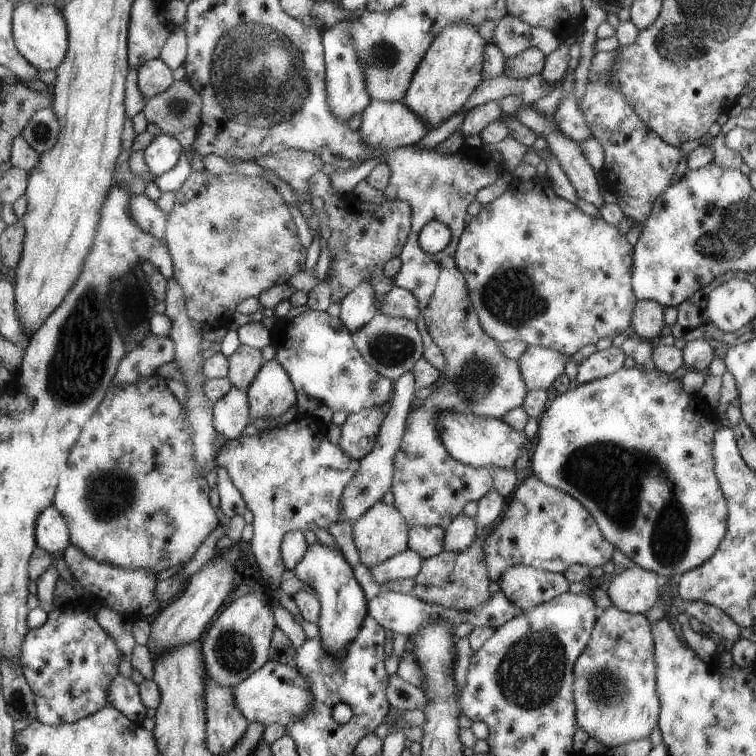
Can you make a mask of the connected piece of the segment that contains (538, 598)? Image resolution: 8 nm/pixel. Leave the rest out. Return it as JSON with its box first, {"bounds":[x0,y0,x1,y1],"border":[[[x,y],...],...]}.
{"bounds":[497,565,569,611],"border":[[[527,565],[507,568],[497,583],[500,591],[522,611],[567,592],[569,584],[561,573]]]}

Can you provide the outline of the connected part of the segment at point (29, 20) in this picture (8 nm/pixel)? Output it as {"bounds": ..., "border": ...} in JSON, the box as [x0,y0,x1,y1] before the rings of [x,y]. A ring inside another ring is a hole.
{"bounds":[12,1,68,71],"border":[[[19,1],[12,10],[12,35],[16,49],[38,71],[53,71],[64,60],[68,48],[68,29],[61,9],[55,5]]]}

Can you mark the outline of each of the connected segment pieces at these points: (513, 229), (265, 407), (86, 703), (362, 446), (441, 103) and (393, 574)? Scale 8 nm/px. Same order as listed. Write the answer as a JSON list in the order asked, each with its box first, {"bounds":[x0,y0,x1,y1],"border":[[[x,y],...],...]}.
[{"bounds":[455,179,636,357],"border":[[[528,179],[519,182],[518,190],[515,188],[515,192],[501,194],[493,201],[484,204],[479,213],[471,217],[469,224],[465,226],[465,232],[461,234],[461,238],[458,238],[455,261],[464,275],[468,299],[477,313],[478,321],[485,334],[494,338],[499,344],[517,339],[526,345],[539,345],[570,357],[582,346],[594,345],[599,338],[604,336],[612,339],[629,326],[631,310],[633,306],[636,306],[636,295],[631,292],[632,282],[629,282],[629,276],[632,276],[631,252],[635,252],[634,248],[631,248],[627,239],[619,234],[615,226],[607,224],[600,216],[587,216],[574,204],[555,196],[555,193],[549,196],[543,190],[543,184],[539,180]]]},{"bounds":[246,358,295,421],"border":[[[274,358],[264,361],[264,364],[256,374],[255,380],[248,386],[246,396],[248,397],[249,416],[251,421],[262,418],[269,421],[275,416],[282,415],[291,404],[295,402],[295,392],[291,386],[291,379],[287,371]]]},{"bounds":[20,604,119,726],"border":[[[74,604],[47,609],[46,621],[38,628],[28,629],[27,636],[20,646],[20,669],[28,687],[34,693],[36,720],[47,726],[57,726],[96,713],[107,704],[107,688],[117,676],[119,650],[115,654],[113,640],[99,628],[95,618],[86,612],[81,613]]]},{"bounds":[338,407,385,461],"border":[[[373,407],[348,414],[340,425],[338,447],[356,461],[375,448],[376,437],[385,418],[385,408]]]},{"bounds":[400,22,485,129],"border":[[[467,22],[445,25],[433,37],[400,102],[434,129],[454,112],[461,110],[482,81],[485,45],[485,40],[477,34],[477,27]]]},{"bounds":[368,550,424,585],"border":[[[404,550],[368,568],[371,578],[379,585],[389,581],[413,579],[424,560],[415,551]]]}]

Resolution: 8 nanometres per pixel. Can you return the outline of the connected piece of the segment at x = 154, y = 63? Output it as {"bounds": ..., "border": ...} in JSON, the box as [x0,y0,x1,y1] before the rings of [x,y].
{"bounds":[136,59,174,100],"border":[[[160,59],[143,62],[136,68],[136,81],[140,95],[146,100],[154,94],[163,92],[174,80],[172,70]]]}

